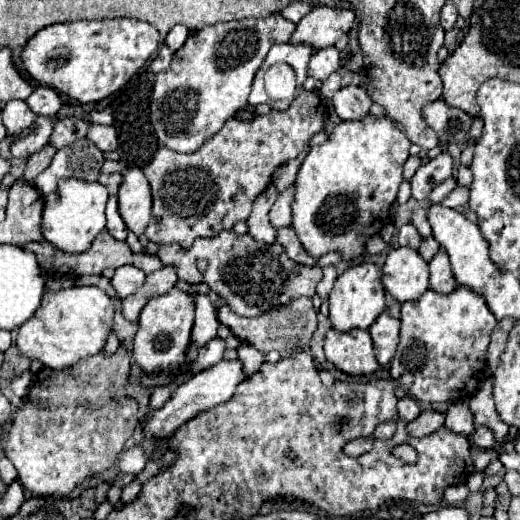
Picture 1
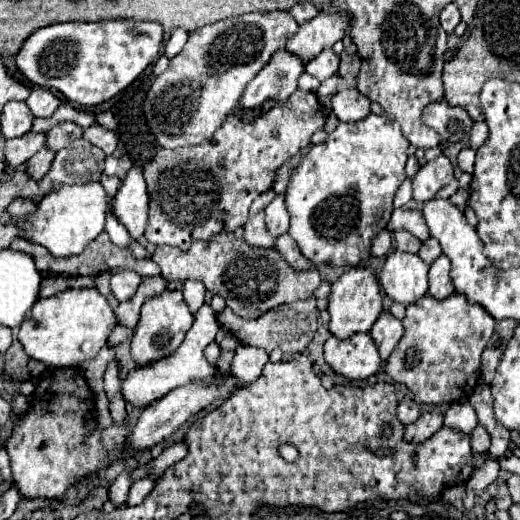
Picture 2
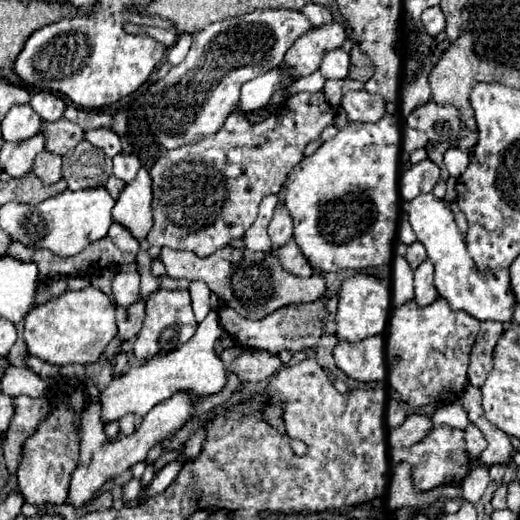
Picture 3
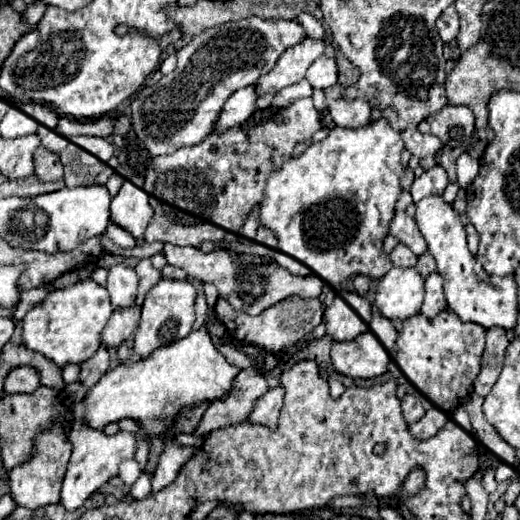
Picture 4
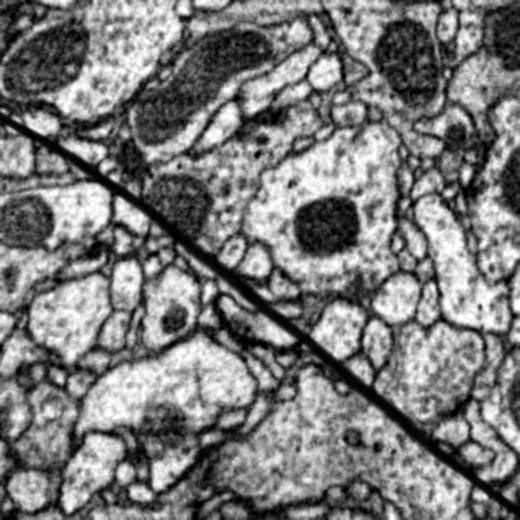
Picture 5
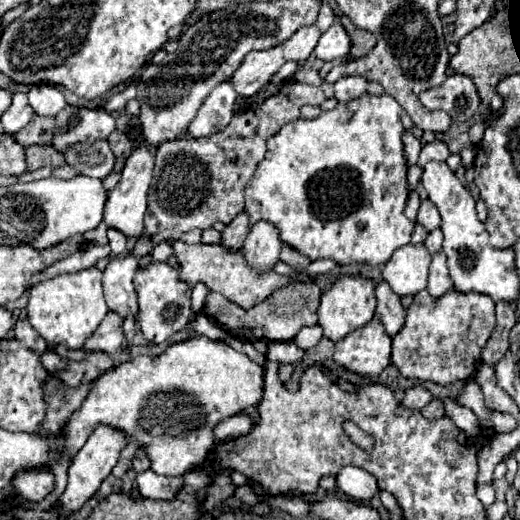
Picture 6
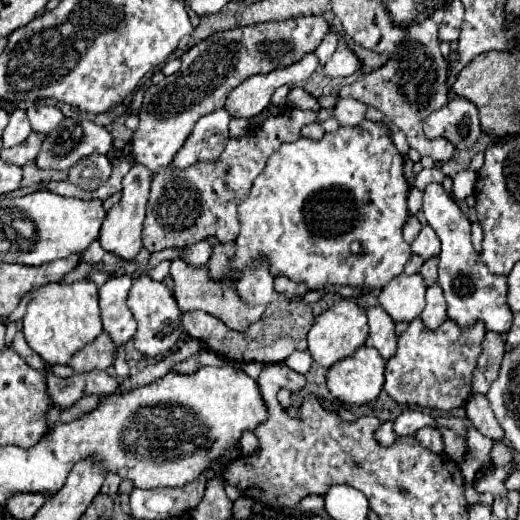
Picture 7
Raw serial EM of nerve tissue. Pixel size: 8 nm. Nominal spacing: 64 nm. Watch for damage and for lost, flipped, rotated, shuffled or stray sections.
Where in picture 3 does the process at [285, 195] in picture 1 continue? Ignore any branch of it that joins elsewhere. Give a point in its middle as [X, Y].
[281, 231]

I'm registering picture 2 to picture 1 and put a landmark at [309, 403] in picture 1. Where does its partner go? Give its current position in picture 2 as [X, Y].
[309, 403]

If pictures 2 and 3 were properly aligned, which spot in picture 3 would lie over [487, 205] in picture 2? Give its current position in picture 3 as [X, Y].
[474, 206]

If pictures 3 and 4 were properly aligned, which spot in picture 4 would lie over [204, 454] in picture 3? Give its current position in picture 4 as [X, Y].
[201, 449]

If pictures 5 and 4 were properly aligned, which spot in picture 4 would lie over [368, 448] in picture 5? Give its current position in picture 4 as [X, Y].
[362, 456]

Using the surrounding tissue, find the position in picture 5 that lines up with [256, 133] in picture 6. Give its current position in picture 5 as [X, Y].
[249, 162]

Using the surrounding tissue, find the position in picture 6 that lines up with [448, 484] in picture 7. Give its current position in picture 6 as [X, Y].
[457, 459]

